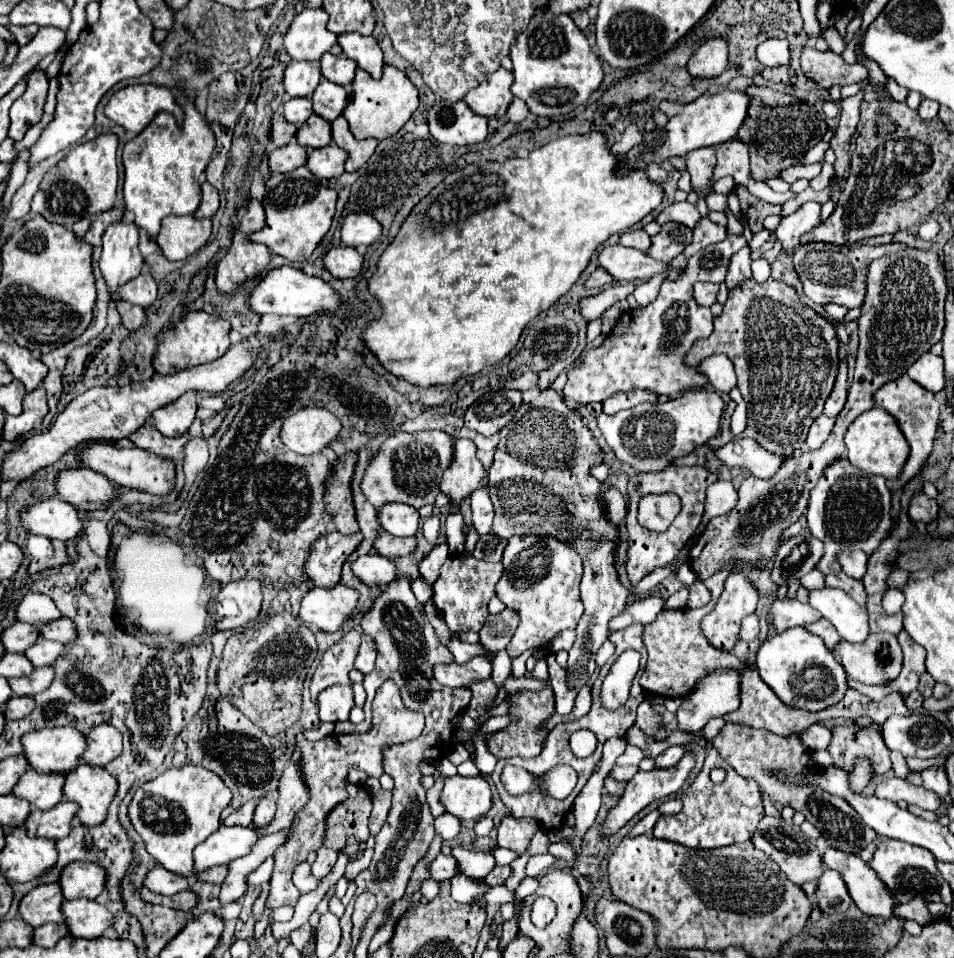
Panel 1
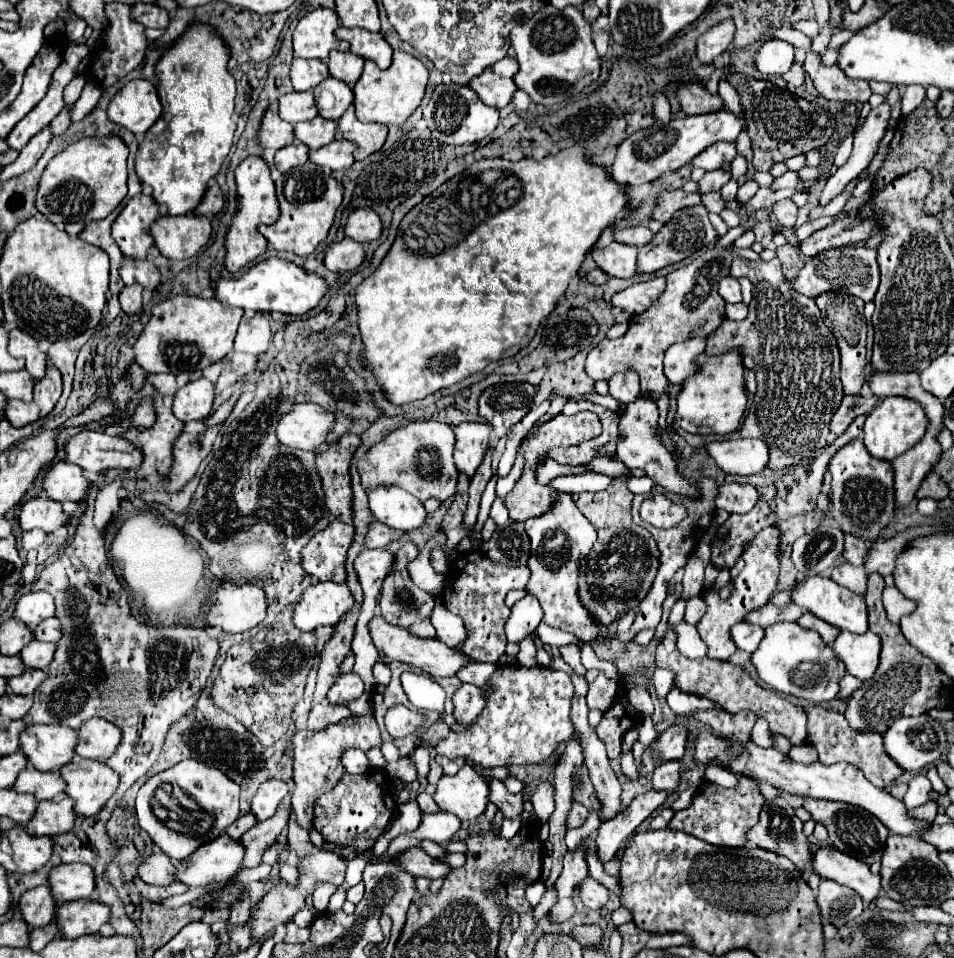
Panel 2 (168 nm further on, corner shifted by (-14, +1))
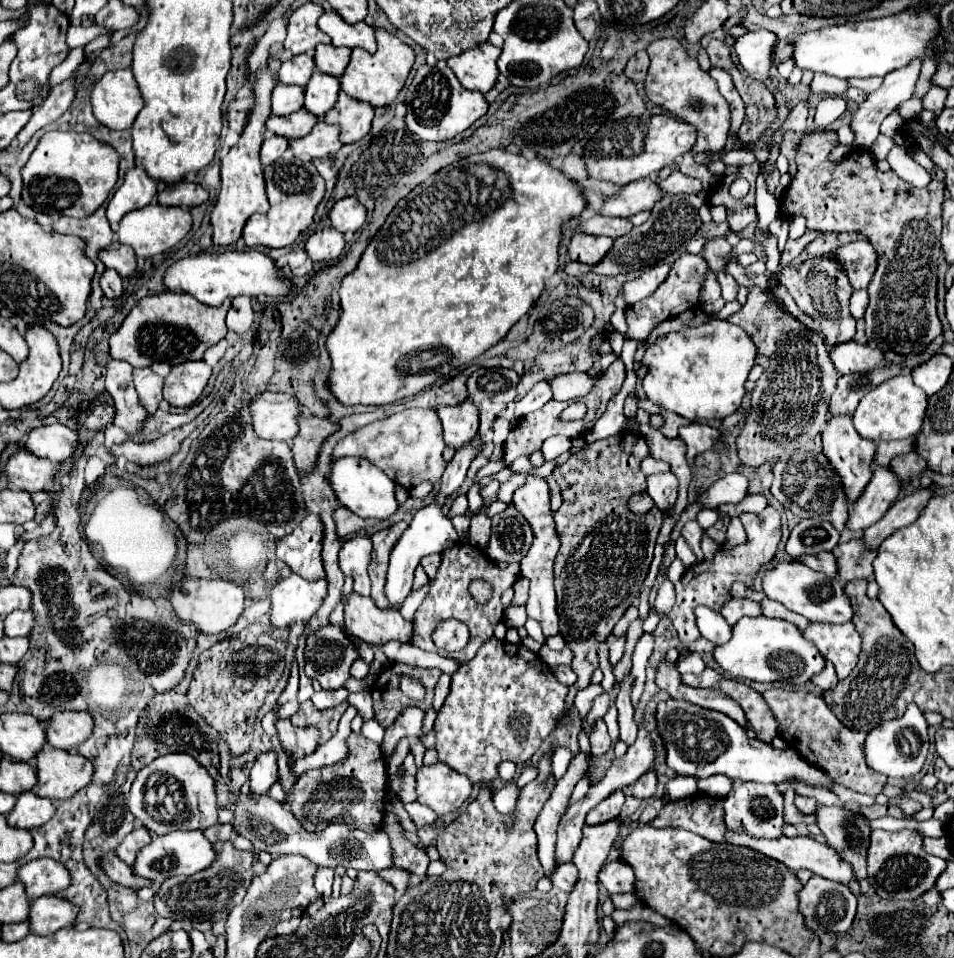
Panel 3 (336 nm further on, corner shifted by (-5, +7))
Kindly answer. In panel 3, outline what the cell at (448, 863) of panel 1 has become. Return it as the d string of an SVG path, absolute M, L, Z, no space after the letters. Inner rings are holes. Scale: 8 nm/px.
M245 787L233 793L233 805L235 807L233 807L231 825L237 835L253 843L255 851L267 851L271 855L297 853L307 857L315 865L325 865L325 867L343 865L343 867L353 867L357 871L381 871L393 865L389 837L383 831L365 833L345 823L333 823L327 825L321 833L309 833L299 825L299 821L283 803L271 799L269 795L253 797L253 793L249 793Z

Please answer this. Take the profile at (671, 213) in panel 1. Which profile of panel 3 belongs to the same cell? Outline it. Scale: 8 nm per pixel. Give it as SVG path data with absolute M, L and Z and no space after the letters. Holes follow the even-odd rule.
M641 179L635 183L625 185L621 193L603 199L599 215L607 217L631 217L639 211L649 211L661 199L661 189L651 179Z

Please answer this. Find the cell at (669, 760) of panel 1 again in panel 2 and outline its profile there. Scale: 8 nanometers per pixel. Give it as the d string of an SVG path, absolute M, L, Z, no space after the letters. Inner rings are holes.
M672 759L670 763L660 763L654 771L652 777L652 787L654 789L664 789L664 791L674 791L680 783L680 761Z

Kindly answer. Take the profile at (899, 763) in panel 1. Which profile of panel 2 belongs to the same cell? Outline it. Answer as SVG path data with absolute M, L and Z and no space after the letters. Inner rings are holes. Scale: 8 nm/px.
M914 775L912 781L910 781L910 789L904 795L904 799L902 799L904 805L910 807L910 809L914 809L918 805L928 803L928 791L930 789L932 789L932 785L930 785L930 781L928 781L926 775Z

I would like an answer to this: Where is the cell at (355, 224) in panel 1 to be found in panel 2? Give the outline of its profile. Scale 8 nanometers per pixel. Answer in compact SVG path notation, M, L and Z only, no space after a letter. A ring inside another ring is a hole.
M354 209L344 225L344 233L358 243L370 243L380 239L382 221L374 209Z

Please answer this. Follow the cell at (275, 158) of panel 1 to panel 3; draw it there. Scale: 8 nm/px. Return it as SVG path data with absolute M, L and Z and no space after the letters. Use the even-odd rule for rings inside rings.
M277 135L277 137L265 139L263 145L261 145L261 151L259 151L259 155L261 155L261 165L263 165L263 167L271 165L275 159L281 157L281 153L283 153L287 147L289 147L289 139L285 139L285 137L279 137L279 135Z

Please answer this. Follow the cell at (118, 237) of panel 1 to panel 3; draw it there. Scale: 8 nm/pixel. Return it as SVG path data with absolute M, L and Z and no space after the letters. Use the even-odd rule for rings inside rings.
M143 167L127 169L123 185L113 193L107 207L107 219L111 227L115 227L125 213L149 205L155 199L155 195L157 195L157 185L145 173Z

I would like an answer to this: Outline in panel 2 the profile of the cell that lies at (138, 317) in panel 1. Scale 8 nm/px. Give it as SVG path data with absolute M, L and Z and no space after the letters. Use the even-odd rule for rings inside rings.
M140 285L124 287L120 291L120 305L122 305L124 313L128 313L128 315L142 313L142 287Z

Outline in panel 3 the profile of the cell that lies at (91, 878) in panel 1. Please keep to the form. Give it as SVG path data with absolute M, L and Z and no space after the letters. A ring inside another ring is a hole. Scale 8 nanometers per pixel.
M33 859L17 869L17 881L25 885L29 899L57 893L69 885L69 871L53 859Z

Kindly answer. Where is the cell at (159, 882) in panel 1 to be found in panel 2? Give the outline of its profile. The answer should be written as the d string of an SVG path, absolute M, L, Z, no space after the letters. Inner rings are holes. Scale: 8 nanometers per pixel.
M158 847L154 849L154 853L150 857L146 857L142 861L142 865L138 867L138 875L144 883L150 885L160 885L160 887L168 887L170 883L174 883L174 865L170 863L170 857L166 857Z

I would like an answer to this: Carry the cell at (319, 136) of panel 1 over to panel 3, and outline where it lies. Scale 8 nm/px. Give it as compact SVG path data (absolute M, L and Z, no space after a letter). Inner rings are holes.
M299 109L297 113L291 113L291 115L285 115L285 117L271 115L267 119L265 127L291 141L291 139L299 139L299 137L305 137L307 133L311 133L315 123L317 123L315 115L311 115L307 109Z

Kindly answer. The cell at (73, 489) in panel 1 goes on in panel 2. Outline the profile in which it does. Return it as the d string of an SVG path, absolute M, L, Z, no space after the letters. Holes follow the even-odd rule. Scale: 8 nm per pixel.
M70 461L52 465L44 479L44 491L56 501L84 501L90 489L92 483L84 471Z

